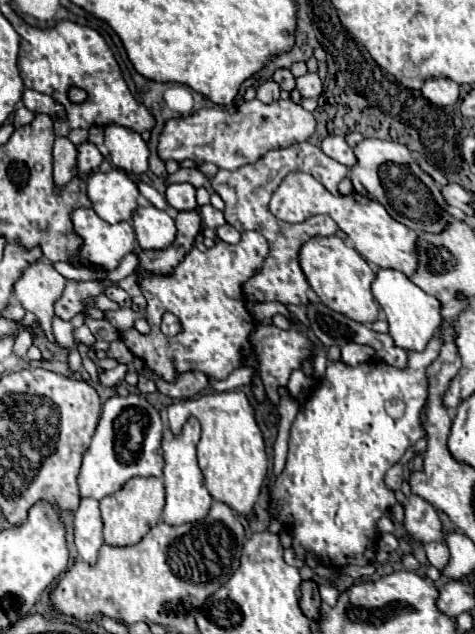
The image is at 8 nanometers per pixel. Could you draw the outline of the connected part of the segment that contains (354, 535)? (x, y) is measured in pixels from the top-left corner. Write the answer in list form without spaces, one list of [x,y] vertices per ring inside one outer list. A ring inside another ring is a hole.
[[[438,328],[422,354],[408,352],[406,368],[394,368],[382,360],[362,362],[356,368],[346,366],[342,362],[328,364],[324,378],[318,380],[316,388],[310,392],[306,404],[292,422],[286,468],[276,478],[276,484],[272,488],[272,506],[280,512],[280,520],[288,528],[292,528],[292,548],[298,556],[302,556],[310,548],[318,558],[328,560],[336,568],[348,564],[376,564],[376,520],[384,516],[396,502],[394,492],[388,490],[384,484],[384,474],[392,464],[396,464],[404,456],[408,448],[412,448],[426,434],[420,420],[422,408],[428,400],[426,368],[434,362],[434,358],[438,358],[440,348],[442,332]],[[394,396],[404,400],[406,404],[406,412],[398,420],[390,418],[384,410],[384,400]]]

